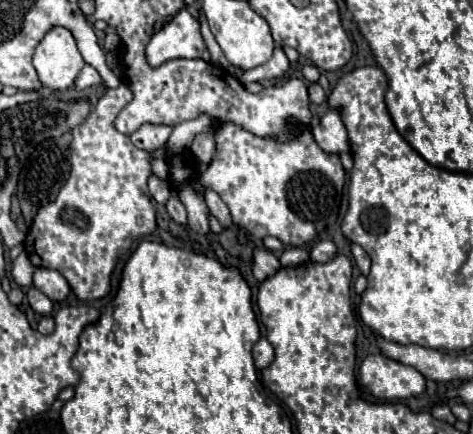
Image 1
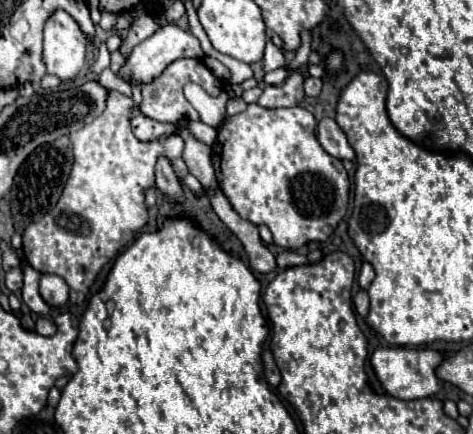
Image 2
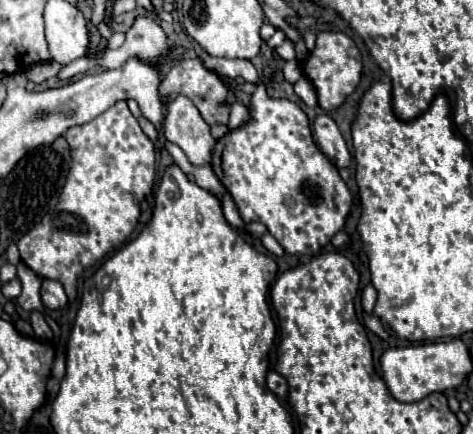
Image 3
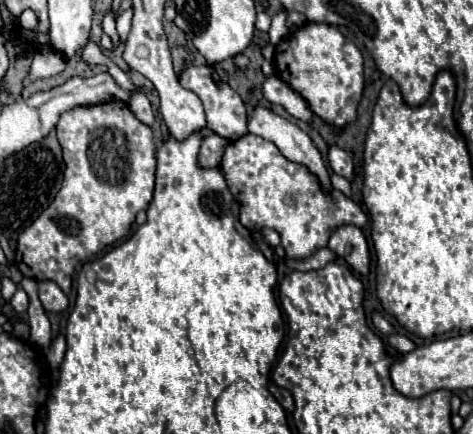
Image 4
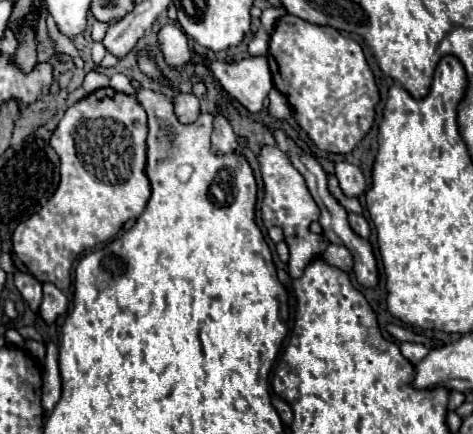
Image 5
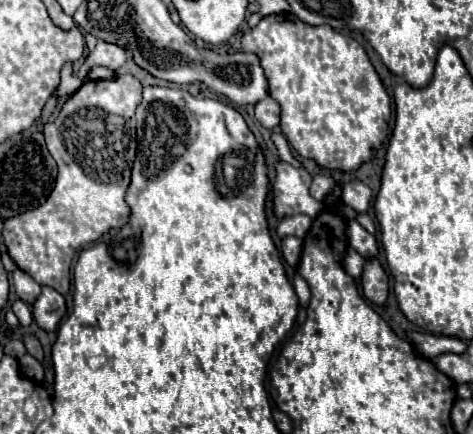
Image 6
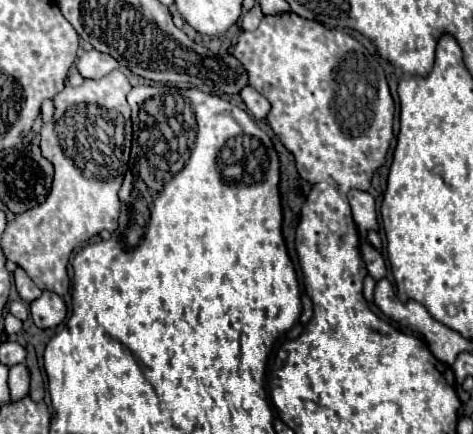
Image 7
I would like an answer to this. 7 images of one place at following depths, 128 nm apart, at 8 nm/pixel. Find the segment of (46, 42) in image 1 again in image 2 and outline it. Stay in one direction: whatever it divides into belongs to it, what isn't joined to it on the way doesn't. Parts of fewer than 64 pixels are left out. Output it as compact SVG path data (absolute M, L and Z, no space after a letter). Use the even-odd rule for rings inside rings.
M56 12L56 16L48 18L42 52L48 74L58 76L62 82L70 82L86 62L86 48L88 40L72 16Z

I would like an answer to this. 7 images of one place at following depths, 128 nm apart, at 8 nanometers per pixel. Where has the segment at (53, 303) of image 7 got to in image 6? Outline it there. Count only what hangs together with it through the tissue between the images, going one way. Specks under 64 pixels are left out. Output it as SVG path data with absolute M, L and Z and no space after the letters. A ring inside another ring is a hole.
M42 286L42 294L34 304L34 320L46 332L55 332L66 314L66 302L60 292L50 286Z

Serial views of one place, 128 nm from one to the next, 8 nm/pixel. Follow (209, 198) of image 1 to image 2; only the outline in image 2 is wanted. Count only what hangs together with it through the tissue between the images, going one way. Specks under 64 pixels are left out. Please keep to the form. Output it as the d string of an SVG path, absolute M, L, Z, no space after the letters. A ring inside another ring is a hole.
M186 130L178 132L184 140L186 140L186 148L182 154L182 160L186 162L190 174L194 174L200 184L204 186L206 194L212 196L216 192L216 176L214 176L214 168L212 168L212 148L194 140Z

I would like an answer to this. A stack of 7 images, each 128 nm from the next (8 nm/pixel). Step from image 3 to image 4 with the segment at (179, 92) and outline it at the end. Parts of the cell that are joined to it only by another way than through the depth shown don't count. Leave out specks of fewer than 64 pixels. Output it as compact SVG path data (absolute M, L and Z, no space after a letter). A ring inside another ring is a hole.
M204 64L204 66L188 66L182 70L182 74L178 76L178 82L182 88L188 88L192 90L204 104L204 112L206 112L206 118L208 118L208 128L216 134L220 134L222 138L228 138L228 140L236 140L240 136L246 134L246 106L244 106L244 100L240 98L238 92L234 92L230 88L230 84L226 82L214 82L214 68Z

